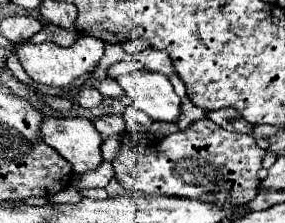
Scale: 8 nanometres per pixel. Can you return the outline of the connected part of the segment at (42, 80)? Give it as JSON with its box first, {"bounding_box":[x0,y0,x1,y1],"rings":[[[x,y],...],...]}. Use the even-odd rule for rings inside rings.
{"bounding_box":[16,34,104,86],"rings":[[[82,34],[82,38],[76,40],[74,46],[62,48],[56,46],[54,42],[42,42],[42,44],[30,44],[30,42],[20,42],[16,46],[16,56],[26,70],[26,74],[36,82],[36,84],[46,84],[46,86],[68,86],[72,80],[76,80],[82,74],[88,74],[94,70],[94,66],[100,62],[104,56],[104,42],[92,36]]]}

